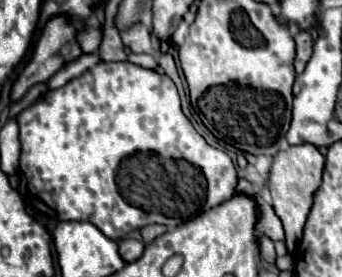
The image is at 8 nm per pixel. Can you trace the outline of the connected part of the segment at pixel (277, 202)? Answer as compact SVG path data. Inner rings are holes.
M315 145L289 147L285 151L279 151L273 157L271 171L269 171L269 191L273 197L273 209L285 227L289 251L293 251L303 237L303 225L305 225L307 213L311 209L311 197L313 197L315 189L319 187L323 165L325 165L325 157L315 149Z

